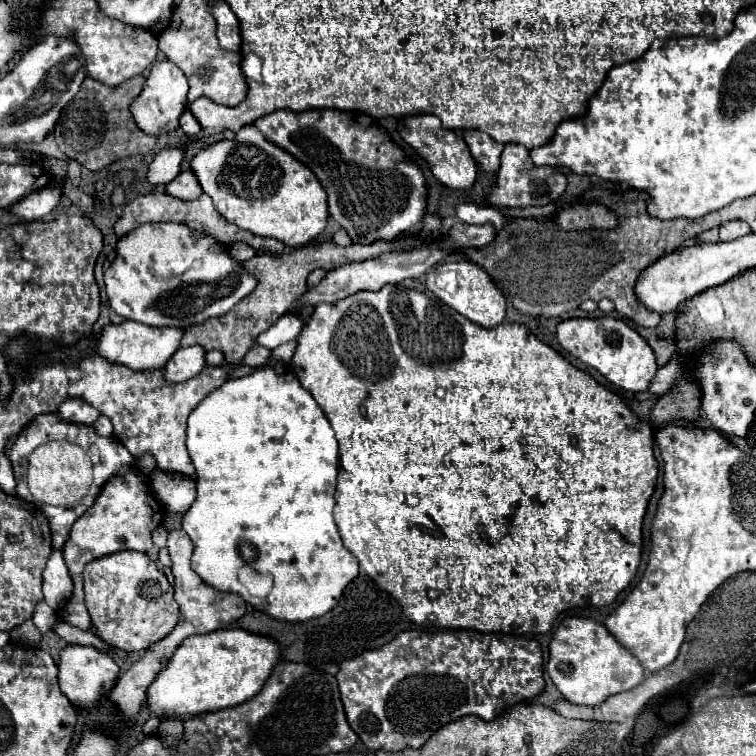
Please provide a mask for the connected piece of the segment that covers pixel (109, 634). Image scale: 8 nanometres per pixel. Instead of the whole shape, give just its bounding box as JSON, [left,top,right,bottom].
[84,550,180,652]

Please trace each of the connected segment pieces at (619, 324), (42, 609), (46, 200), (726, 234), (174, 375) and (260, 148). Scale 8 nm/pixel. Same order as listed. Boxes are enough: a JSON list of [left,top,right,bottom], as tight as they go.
[[556,316,658,392],[32,600,56,632],[10,188,64,220],[720,220,750,242],[164,346,206,384],[190,124,330,246]]

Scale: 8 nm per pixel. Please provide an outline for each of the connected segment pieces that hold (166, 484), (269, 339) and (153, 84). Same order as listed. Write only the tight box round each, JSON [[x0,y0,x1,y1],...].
[[150,470,197,512],[256,314,304,348],[130,60,188,136]]

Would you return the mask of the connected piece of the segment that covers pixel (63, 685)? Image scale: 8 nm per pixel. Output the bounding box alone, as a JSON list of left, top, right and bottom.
[58,644,118,708]

